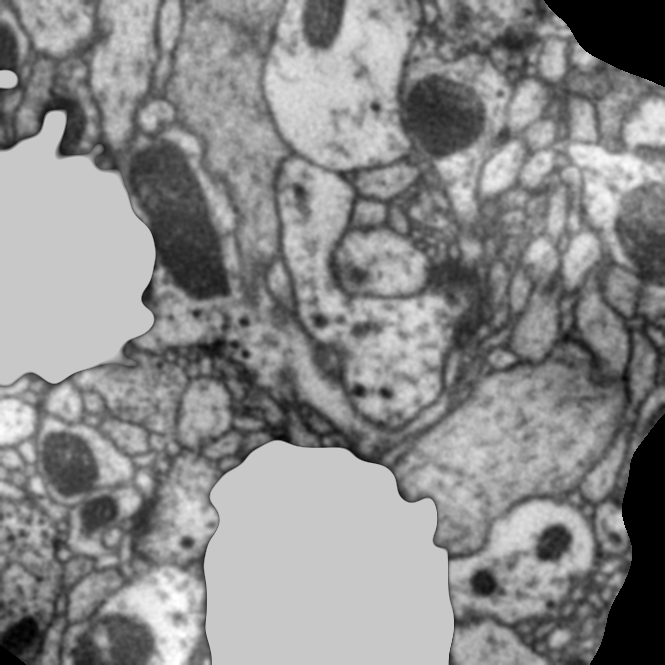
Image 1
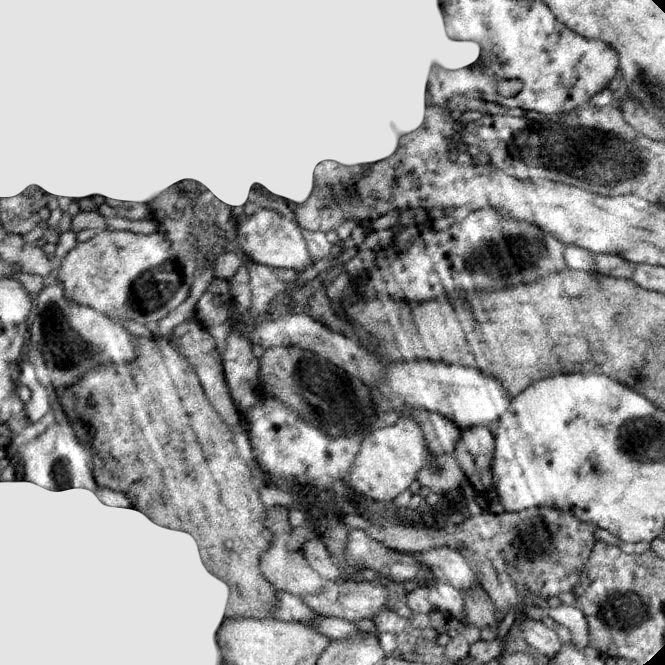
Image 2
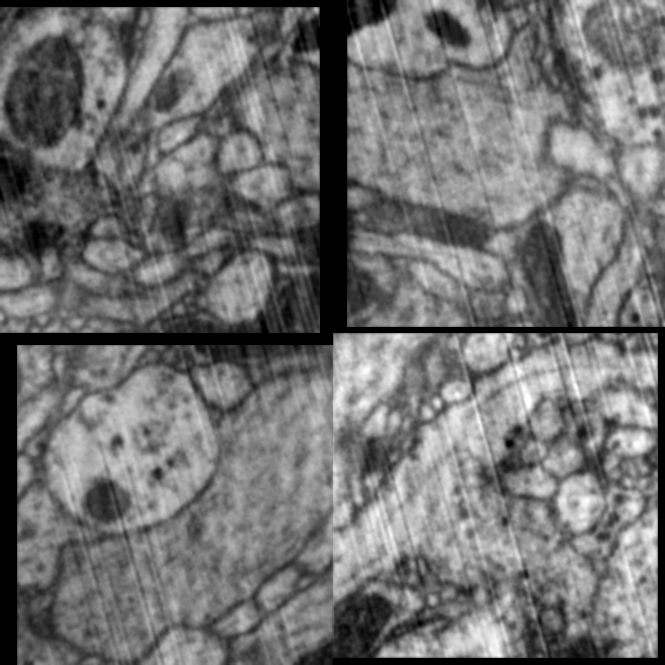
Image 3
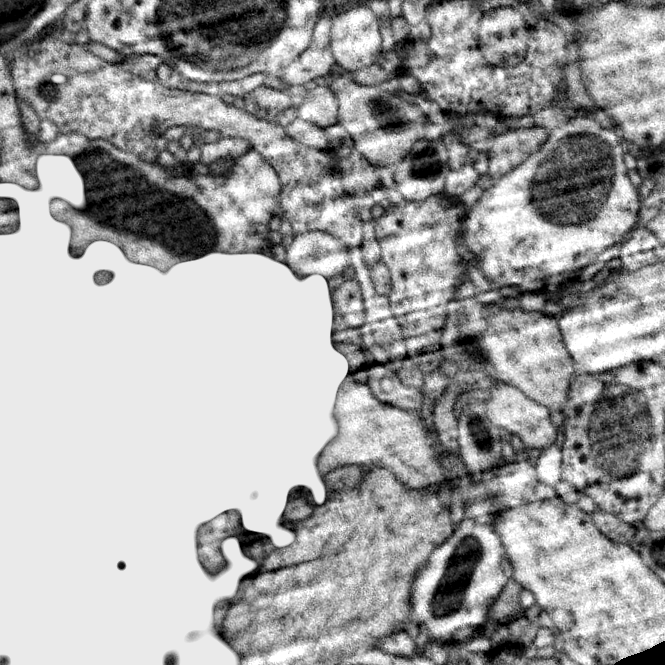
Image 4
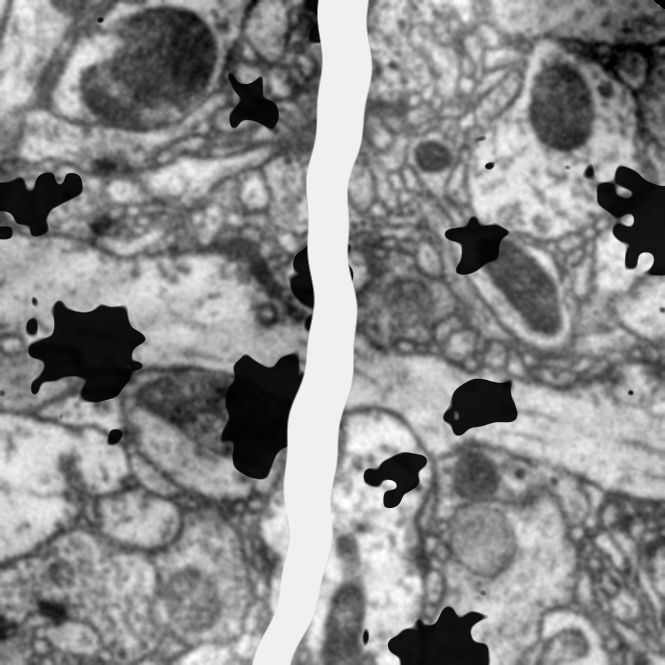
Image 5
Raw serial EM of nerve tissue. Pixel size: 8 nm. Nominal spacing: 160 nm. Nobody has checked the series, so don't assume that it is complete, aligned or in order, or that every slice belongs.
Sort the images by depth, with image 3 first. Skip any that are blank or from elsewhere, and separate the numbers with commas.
3, 2, 1, 4, 5

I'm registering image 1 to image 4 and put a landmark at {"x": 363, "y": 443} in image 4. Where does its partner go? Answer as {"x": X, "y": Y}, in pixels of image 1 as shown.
{"x": 395, "y": 453}

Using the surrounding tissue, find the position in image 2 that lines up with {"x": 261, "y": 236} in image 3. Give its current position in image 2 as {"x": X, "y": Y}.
{"x": 314, "y": 483}

